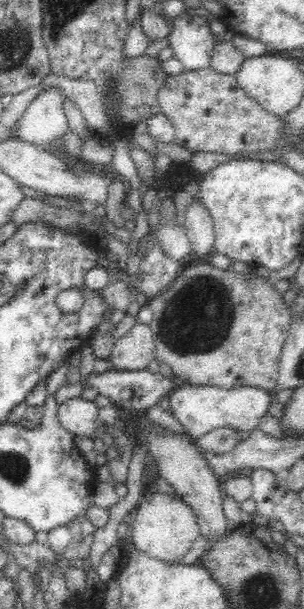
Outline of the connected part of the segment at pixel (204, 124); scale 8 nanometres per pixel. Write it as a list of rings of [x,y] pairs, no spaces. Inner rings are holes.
[[[212,67],[197,71],[183,69],[179,74],[169,74],[165,83],[157,94],[161,112],[164,113],[174,125],[175,137],[173,142],[192,151],[204,153],[223,153],[236,155],[240,153],[264,153],[276,148],[278,140],[284,134],[282,116],[270,114],[252,100],[239,86],[234,75],[224,75],[216,72]]]

